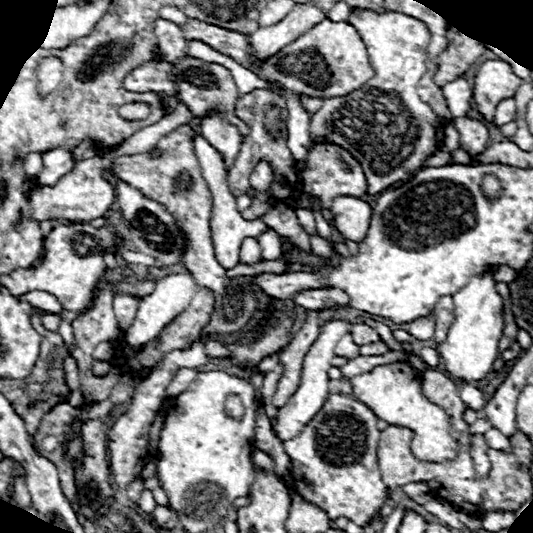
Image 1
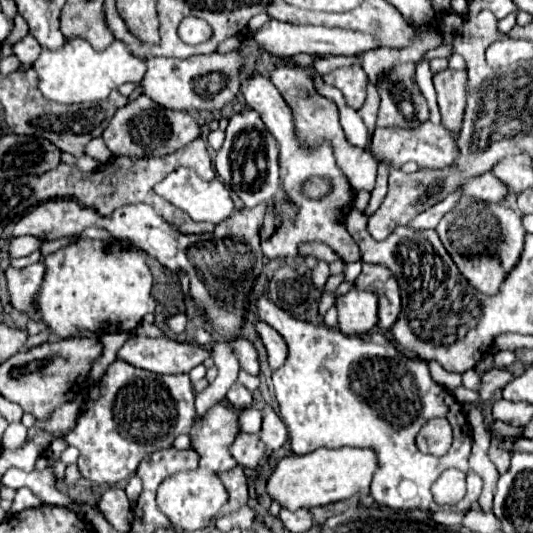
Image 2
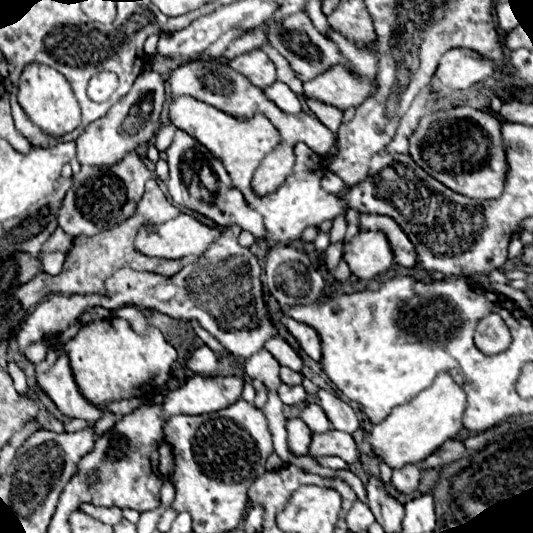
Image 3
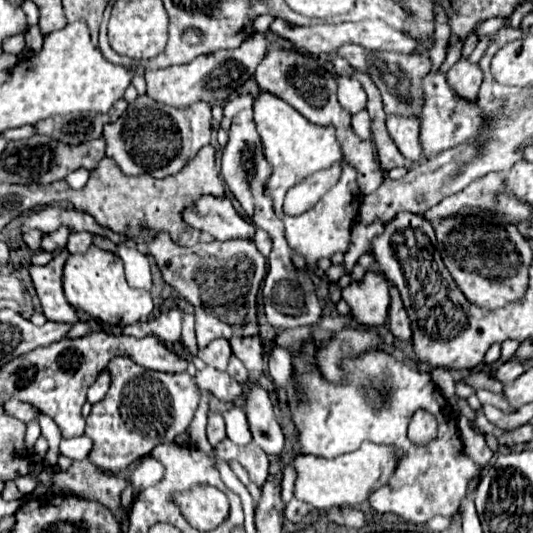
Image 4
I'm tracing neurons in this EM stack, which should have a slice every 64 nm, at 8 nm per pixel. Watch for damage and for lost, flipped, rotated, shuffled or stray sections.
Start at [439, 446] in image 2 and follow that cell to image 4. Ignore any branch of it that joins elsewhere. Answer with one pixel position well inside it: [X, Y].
[423, 428]

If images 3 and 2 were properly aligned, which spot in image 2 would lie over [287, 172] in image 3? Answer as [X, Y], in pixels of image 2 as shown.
[325, 197]

